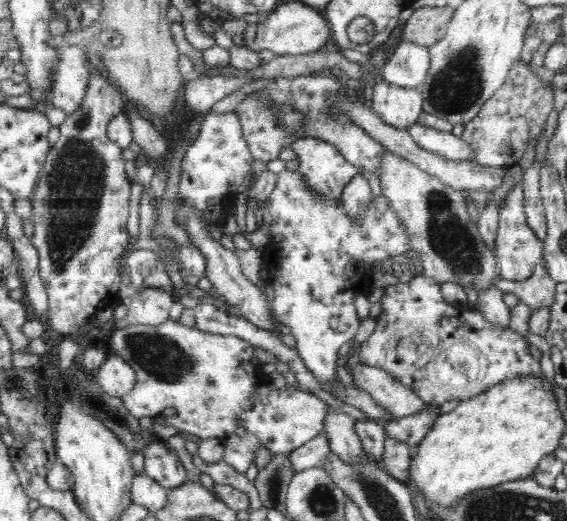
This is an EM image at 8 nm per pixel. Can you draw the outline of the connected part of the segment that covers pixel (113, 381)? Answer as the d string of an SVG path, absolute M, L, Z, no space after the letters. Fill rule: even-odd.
M108 354L106 361L96 371L95 381L109 396L122 397L134 388L136 383L134 368L118 354Z

